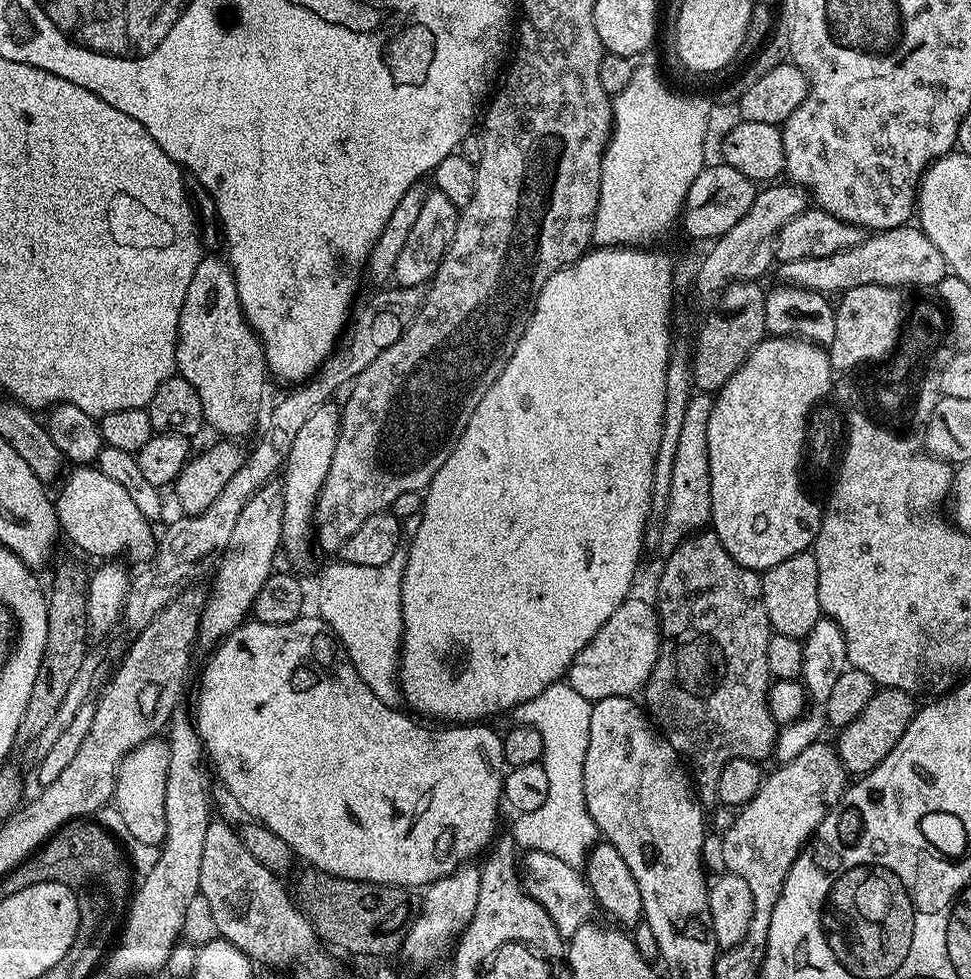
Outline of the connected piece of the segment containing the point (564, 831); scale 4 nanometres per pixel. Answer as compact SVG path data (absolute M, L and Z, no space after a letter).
M567 682L546 686L542 694L522 702L514 710L514 716L521 724L532 724L542 734L544 747L543 766L550 790L546 802L533 812L522 812L515 817L516 825L510 835L516 841L517 849L554 854L571 868L579 869L588 858L588 852L597 843L598 833L594 818L590 818L584 793L584 767L586 746L590 746L590 714L593 703Z

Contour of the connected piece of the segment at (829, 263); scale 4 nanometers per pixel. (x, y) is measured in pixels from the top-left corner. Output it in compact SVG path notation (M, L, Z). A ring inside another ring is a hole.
M905 226L888 228L861 239L853 248L842 250L838 254L826 254L826 258L802 258L801 260L783 261L775 269L781 285L789 288L805 288L825 294L842 294L854 290L854 286L890 286L907 289L908 284L917 284L920 288L939 285L949 271L947 262L942 258L942 250L926 238L919 227Z

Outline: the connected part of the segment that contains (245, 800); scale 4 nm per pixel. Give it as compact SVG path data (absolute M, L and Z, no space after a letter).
M305 614L289 624L261 624L245 622L235 628L216 645L204 673L200 676L200 689L196 692L194 723L204 743L207 759L216 767L224 788L236 799L245 817L263 824L292 847L305 865L319 872L329 872L338 878L354 878L375 884L393 884L405 890L423 889L438 878L448 876L455 868L467 865L480 851L487 849L497 835L496 815L504 800L504 742L501 733L487 728L487 723L473 722L444 726L441 732L431 732L424 724L415 724L411 715L403 716L399 707L384 704L354 670L339 638L319 615Z

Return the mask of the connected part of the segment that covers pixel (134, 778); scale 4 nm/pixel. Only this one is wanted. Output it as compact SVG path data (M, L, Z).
M160 738L147 740L120 764L114 805L120 811L125 830L140 844L160 846L166 838L166 776L169 766L168 745Z

